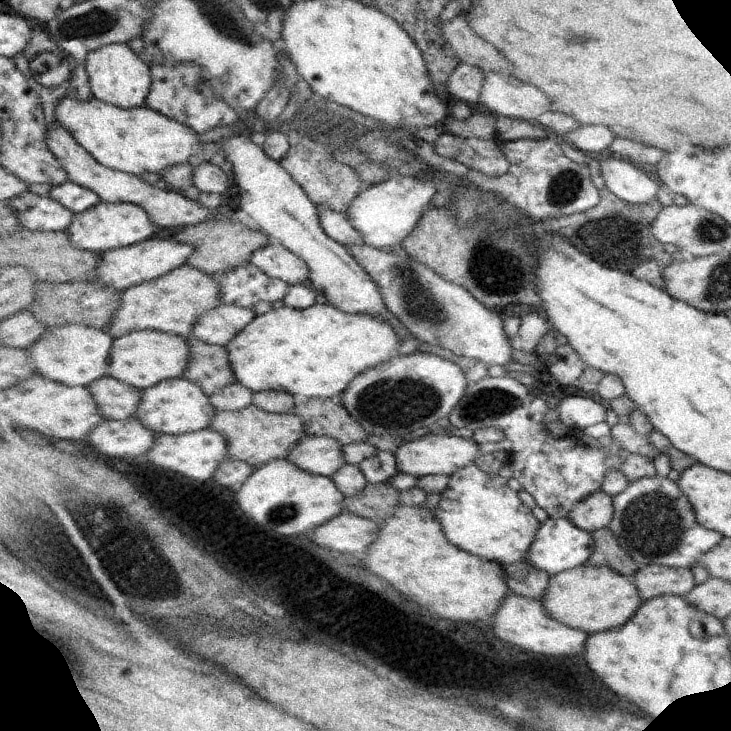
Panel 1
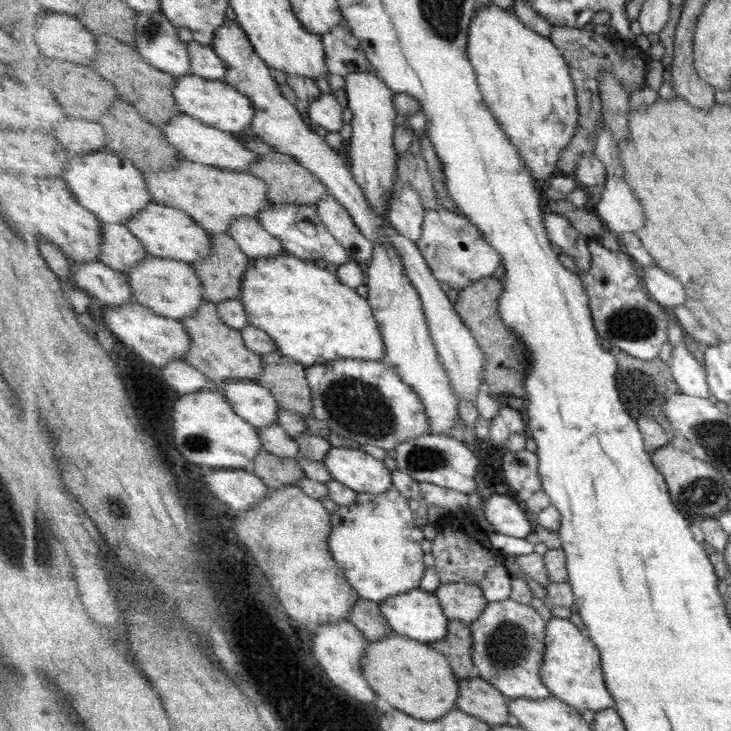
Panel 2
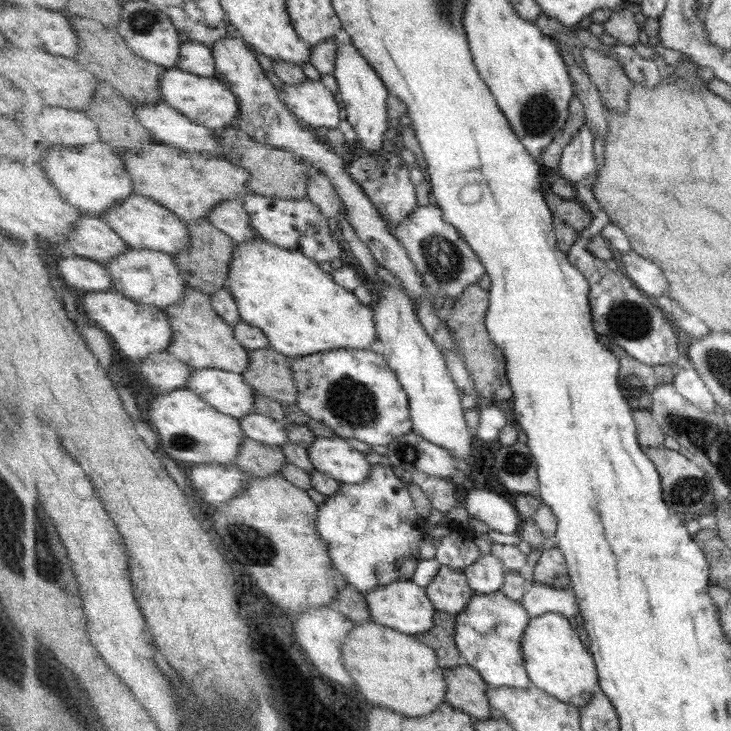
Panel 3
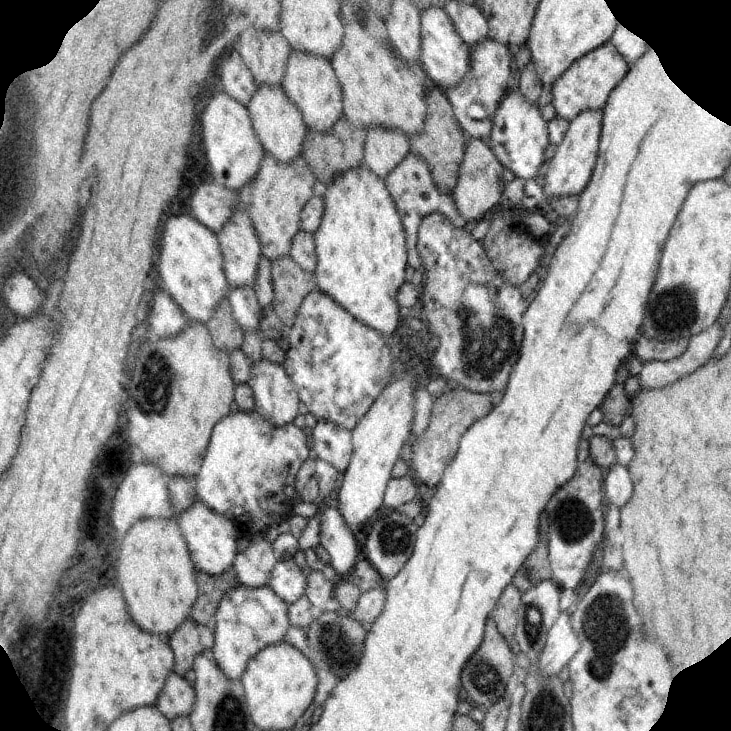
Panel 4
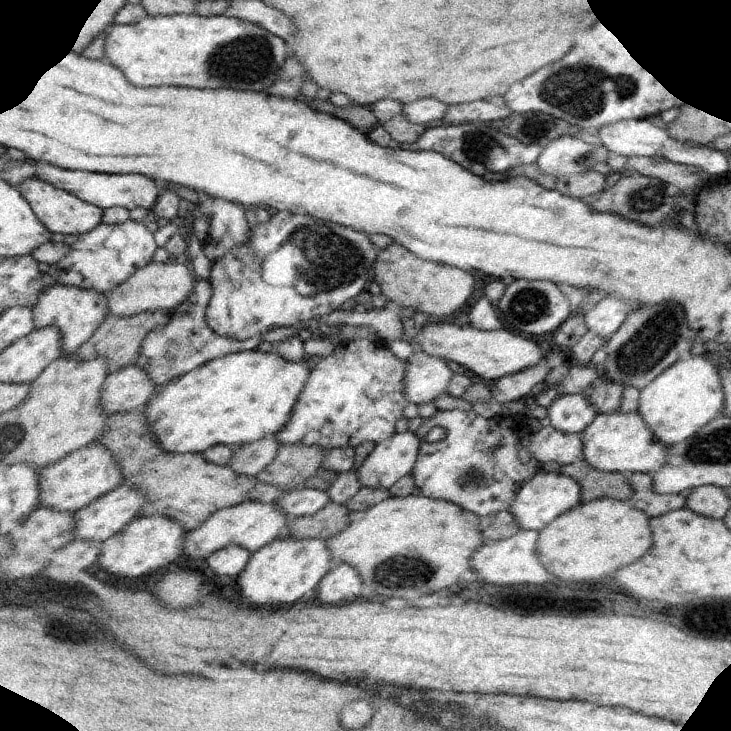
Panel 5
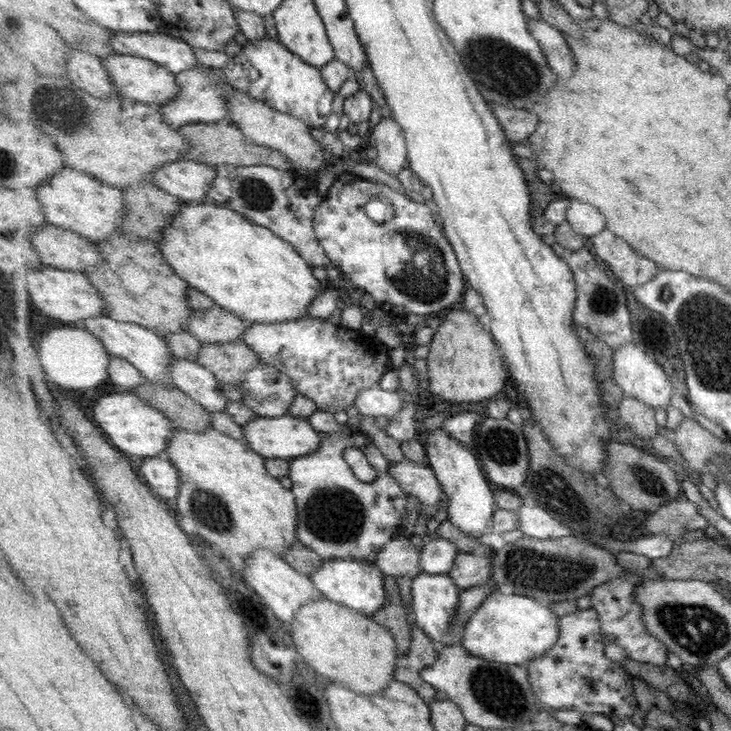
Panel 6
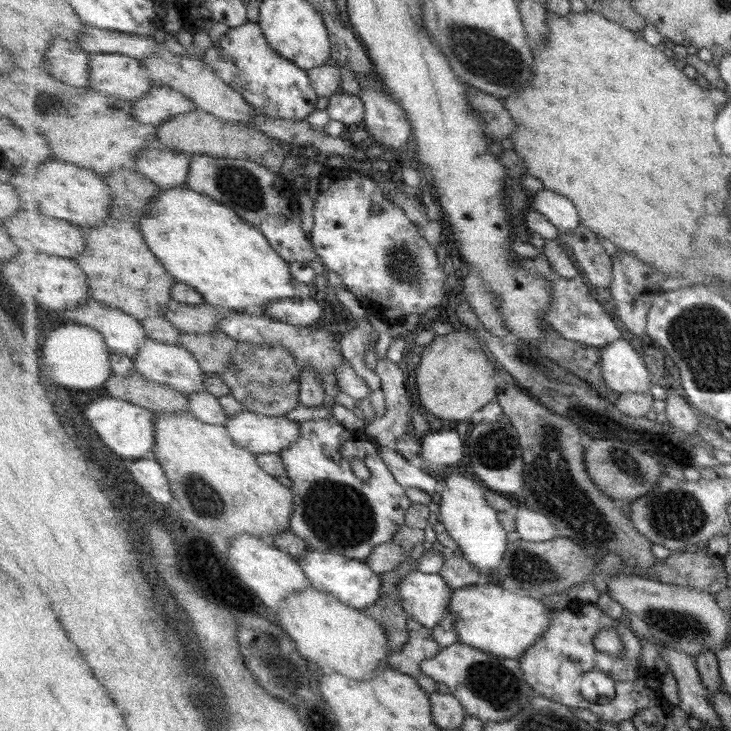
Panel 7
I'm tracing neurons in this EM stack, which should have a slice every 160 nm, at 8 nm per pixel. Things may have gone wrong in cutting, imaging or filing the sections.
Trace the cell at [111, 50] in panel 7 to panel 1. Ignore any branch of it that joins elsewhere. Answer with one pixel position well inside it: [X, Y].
[77, 197]

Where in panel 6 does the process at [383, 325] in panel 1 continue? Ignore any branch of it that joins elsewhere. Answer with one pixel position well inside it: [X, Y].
[257, 275]

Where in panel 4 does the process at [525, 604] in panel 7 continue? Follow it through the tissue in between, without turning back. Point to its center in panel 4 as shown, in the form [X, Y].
[280, 684]

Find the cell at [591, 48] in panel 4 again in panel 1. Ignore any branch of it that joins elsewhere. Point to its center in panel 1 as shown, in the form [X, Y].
[141, 140]

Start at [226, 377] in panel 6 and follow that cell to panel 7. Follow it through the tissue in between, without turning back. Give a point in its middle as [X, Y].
[213, 350]

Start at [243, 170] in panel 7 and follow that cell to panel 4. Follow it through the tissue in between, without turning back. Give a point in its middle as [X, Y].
[416, 196]

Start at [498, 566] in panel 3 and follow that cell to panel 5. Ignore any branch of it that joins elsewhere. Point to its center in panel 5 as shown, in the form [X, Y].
[573, 413]

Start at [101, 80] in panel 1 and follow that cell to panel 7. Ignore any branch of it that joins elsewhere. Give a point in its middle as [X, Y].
[296, 30]

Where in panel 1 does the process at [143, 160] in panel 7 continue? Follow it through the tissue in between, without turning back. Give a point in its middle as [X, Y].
[219, 325]

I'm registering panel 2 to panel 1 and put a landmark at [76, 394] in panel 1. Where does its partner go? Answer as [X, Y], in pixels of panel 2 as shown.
[108, 231]

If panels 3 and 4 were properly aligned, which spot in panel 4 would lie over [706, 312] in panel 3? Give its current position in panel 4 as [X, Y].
[635, 581]

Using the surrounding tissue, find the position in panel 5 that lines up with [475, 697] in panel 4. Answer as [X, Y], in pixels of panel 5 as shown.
[678, 197]

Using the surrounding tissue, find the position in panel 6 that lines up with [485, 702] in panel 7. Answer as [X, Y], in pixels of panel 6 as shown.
[475, 703]

